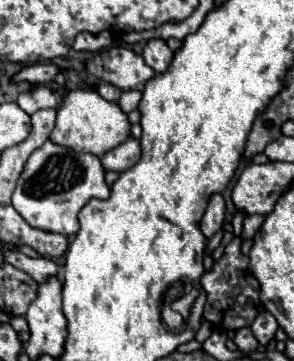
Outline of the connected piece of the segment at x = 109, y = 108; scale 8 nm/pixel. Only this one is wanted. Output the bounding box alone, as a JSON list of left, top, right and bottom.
[51,90,131,158]

